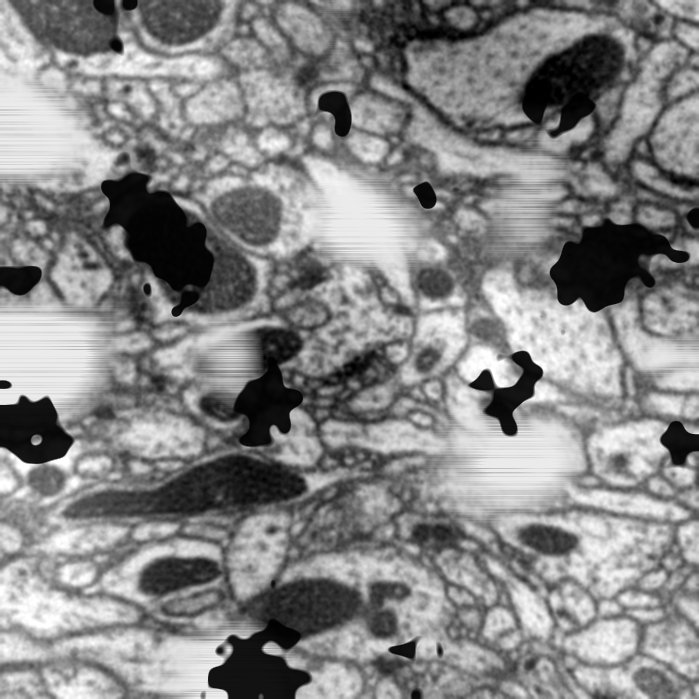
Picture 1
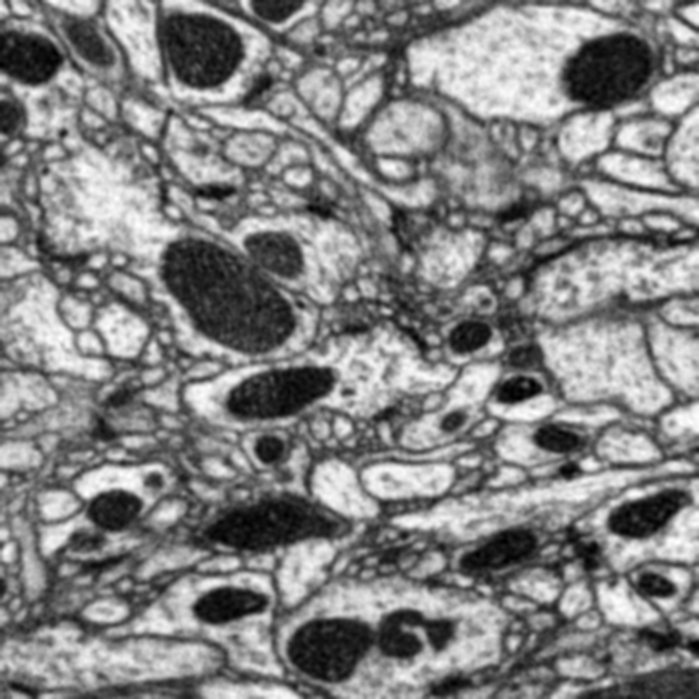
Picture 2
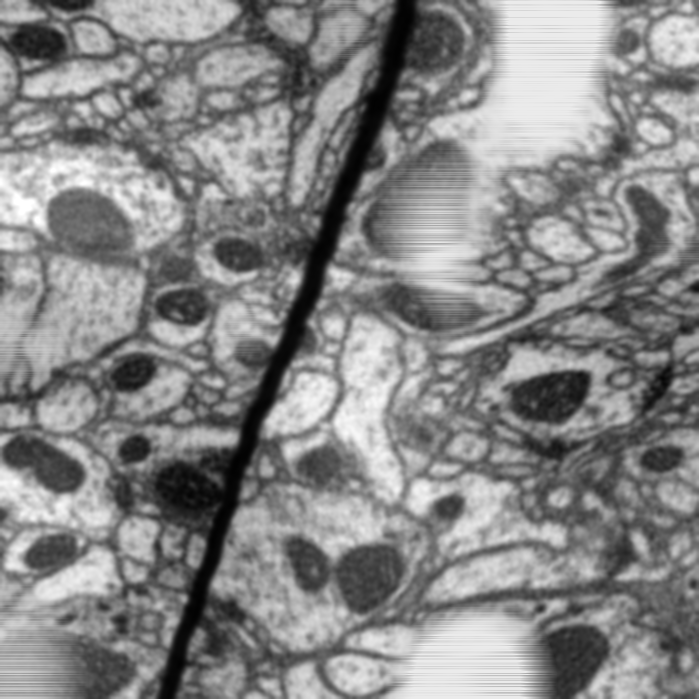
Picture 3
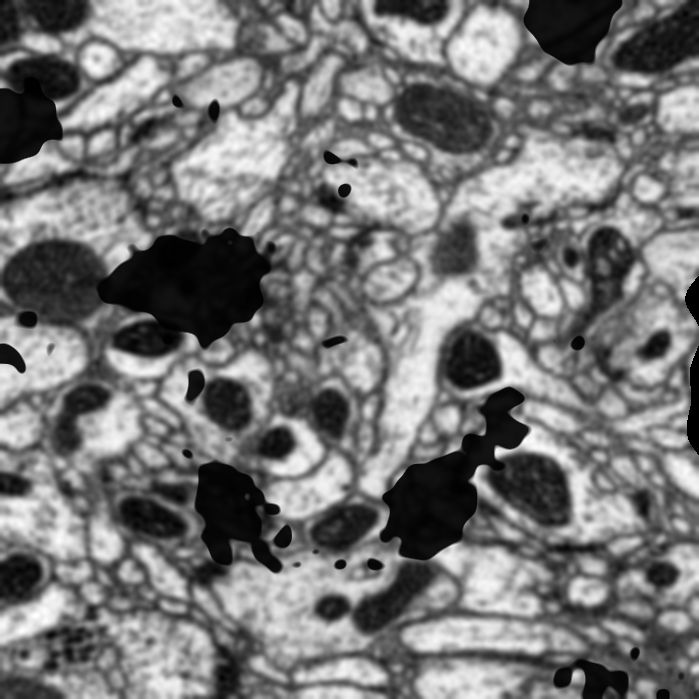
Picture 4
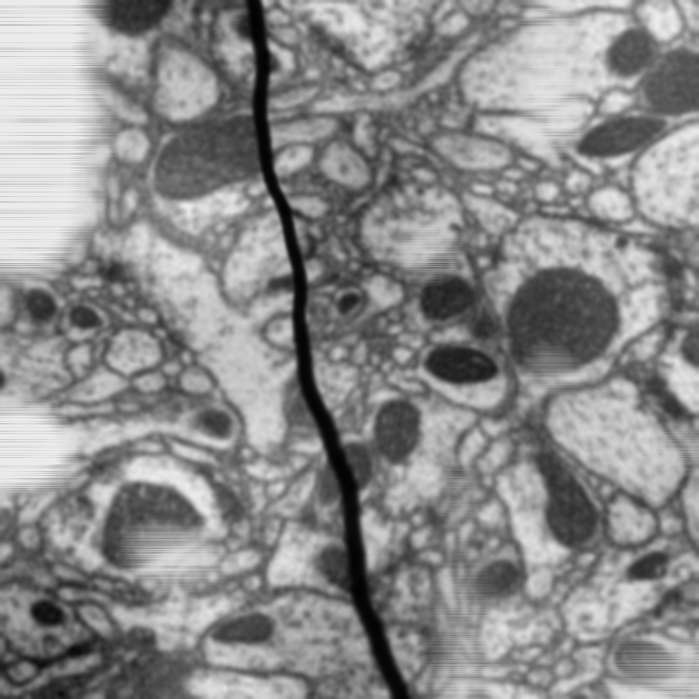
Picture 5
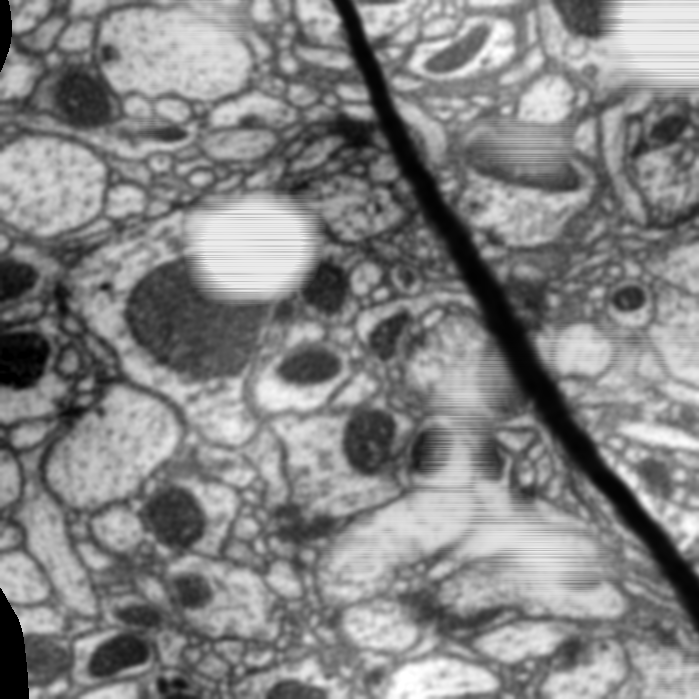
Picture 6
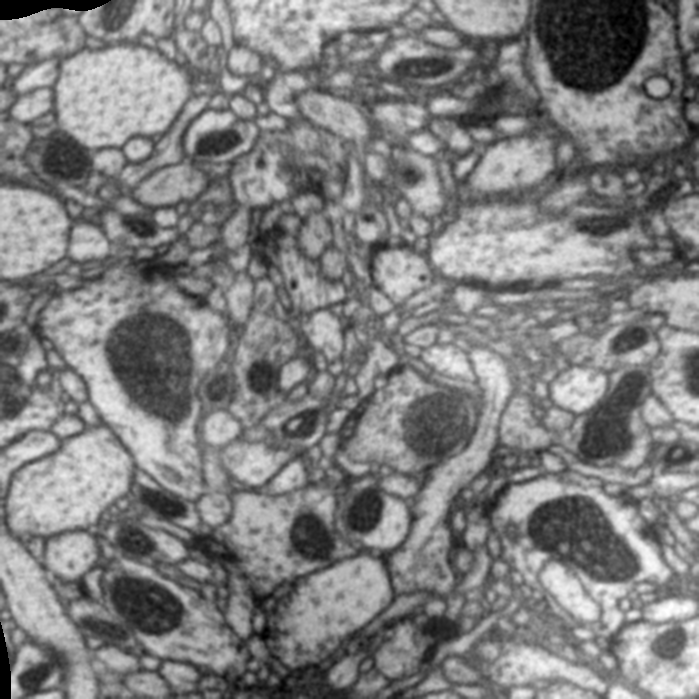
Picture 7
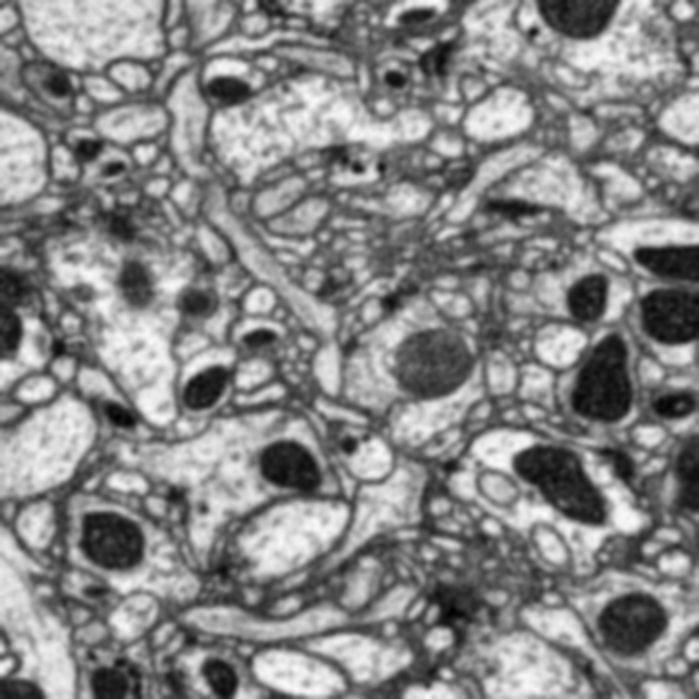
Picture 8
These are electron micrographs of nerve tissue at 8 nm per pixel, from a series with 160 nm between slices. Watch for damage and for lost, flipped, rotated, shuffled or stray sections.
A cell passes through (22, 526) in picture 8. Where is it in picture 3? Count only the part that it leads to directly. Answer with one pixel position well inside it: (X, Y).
(71, 404)

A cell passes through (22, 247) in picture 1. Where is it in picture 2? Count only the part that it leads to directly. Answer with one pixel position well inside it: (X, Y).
(76, 312)

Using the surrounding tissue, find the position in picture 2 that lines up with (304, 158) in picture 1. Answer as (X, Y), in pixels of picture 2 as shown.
(326, 200)

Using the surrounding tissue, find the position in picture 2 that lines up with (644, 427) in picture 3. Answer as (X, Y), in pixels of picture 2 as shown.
(23, 560)

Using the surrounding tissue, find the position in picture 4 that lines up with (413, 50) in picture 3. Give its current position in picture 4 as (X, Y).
(437, 120)

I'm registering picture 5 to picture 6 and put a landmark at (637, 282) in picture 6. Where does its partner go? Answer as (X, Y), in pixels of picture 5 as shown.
(81, 304)

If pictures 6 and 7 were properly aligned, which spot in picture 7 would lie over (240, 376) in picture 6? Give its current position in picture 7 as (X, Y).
(186, 439)

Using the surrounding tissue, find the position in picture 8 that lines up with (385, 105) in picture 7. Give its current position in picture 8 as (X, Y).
(394, 60)

